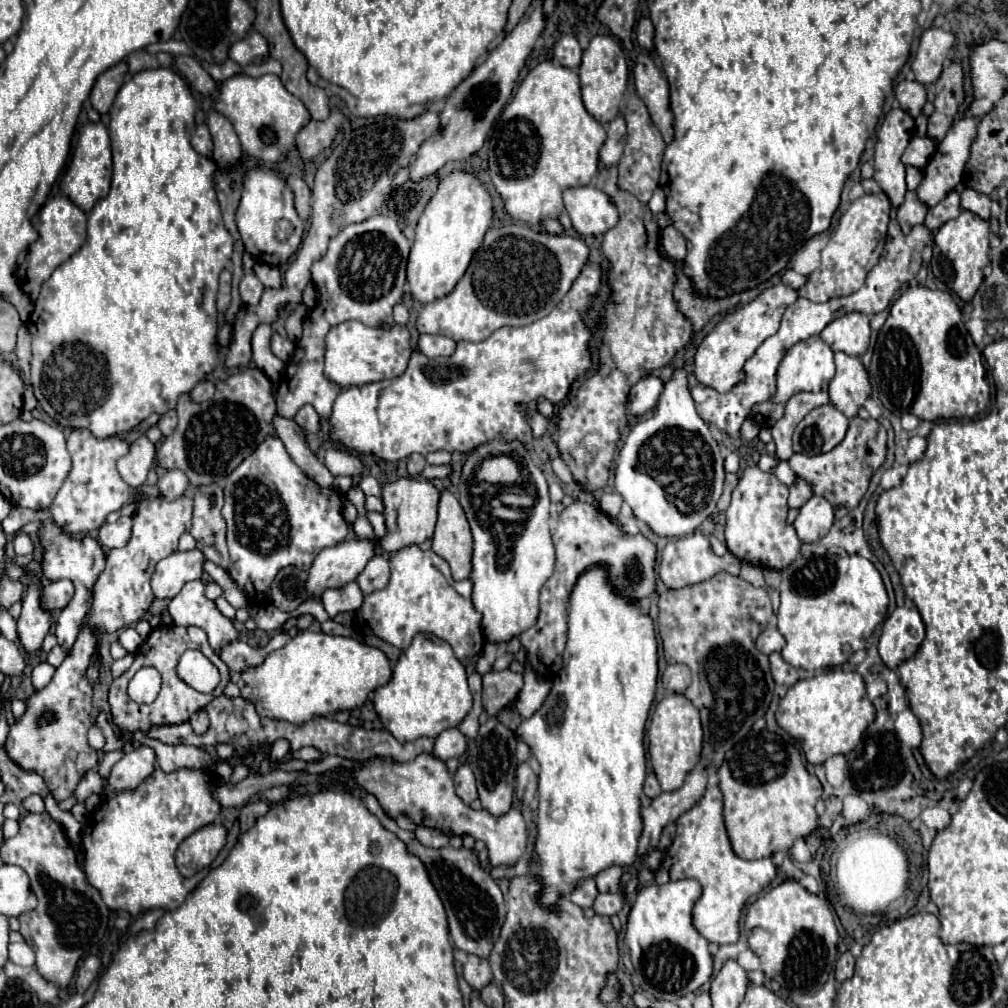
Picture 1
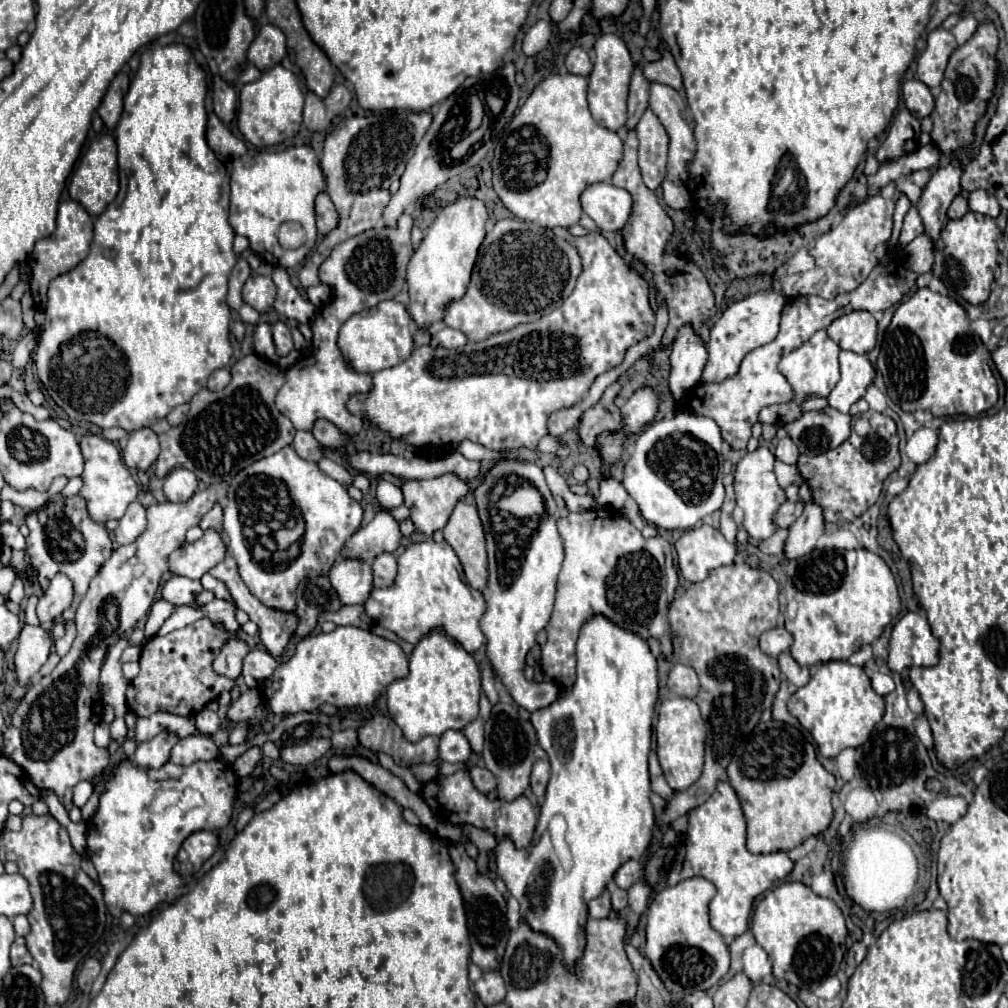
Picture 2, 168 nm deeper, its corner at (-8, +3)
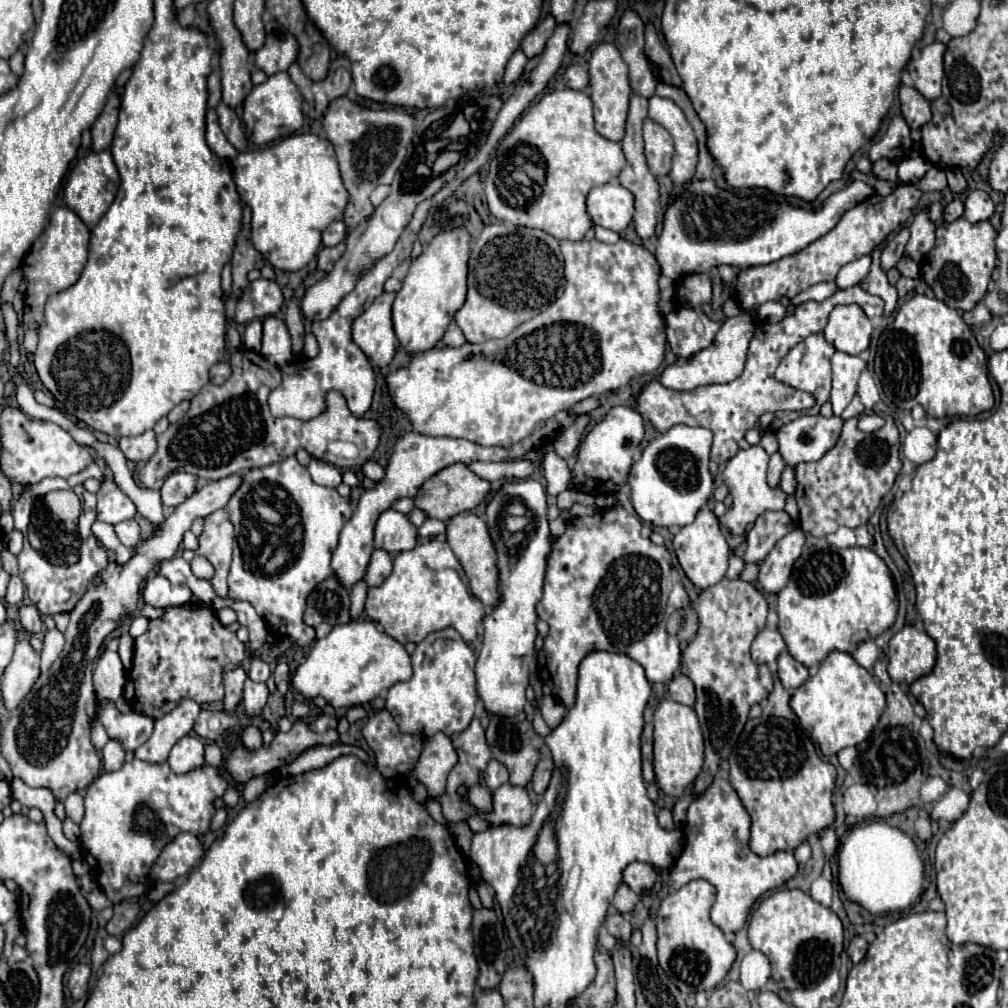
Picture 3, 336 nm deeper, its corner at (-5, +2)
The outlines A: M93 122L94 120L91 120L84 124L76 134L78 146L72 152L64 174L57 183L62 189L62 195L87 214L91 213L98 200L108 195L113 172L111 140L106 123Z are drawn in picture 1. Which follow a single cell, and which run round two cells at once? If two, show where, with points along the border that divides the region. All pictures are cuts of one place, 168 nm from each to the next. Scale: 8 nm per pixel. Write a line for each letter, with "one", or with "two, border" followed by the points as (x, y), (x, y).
A: one

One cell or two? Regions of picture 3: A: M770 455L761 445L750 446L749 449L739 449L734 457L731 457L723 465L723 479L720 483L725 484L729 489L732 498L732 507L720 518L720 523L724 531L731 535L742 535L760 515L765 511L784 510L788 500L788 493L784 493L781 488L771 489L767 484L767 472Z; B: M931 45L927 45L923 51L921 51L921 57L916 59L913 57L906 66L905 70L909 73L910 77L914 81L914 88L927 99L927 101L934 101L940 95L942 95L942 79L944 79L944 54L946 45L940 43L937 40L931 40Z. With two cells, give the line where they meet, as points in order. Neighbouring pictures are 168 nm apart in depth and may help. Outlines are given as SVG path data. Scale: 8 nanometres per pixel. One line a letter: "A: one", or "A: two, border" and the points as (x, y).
A: one
B: one

